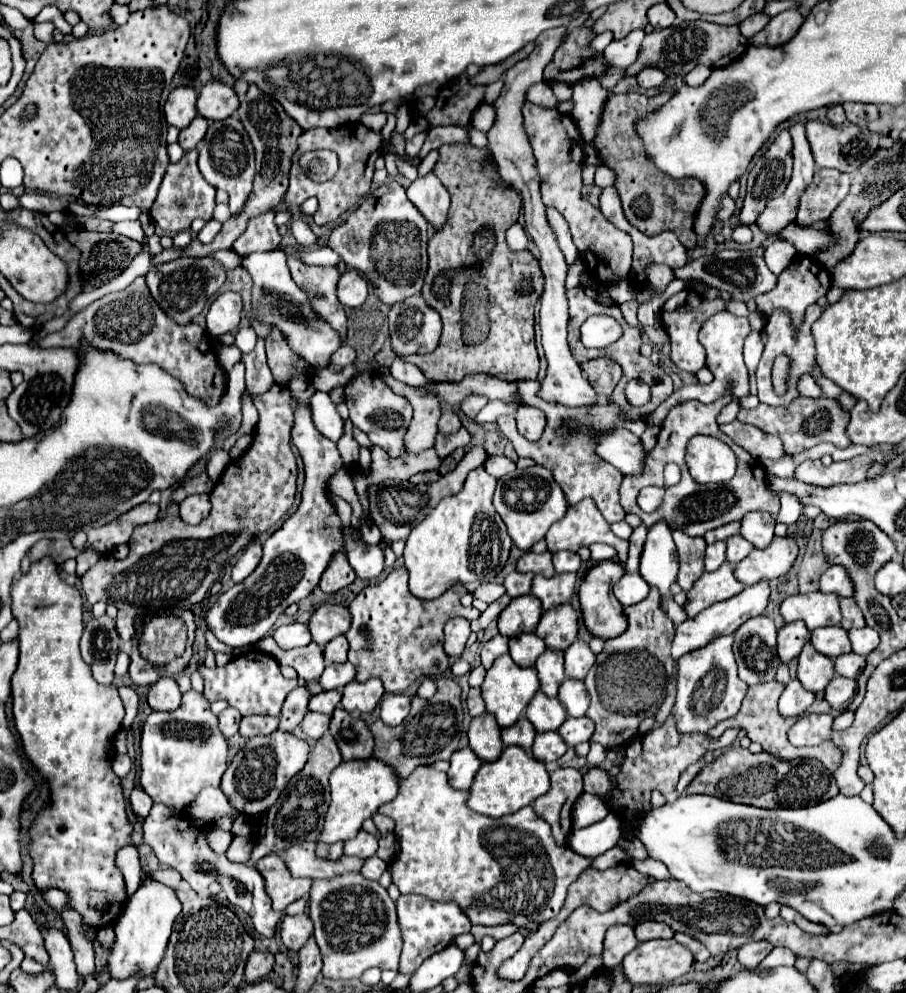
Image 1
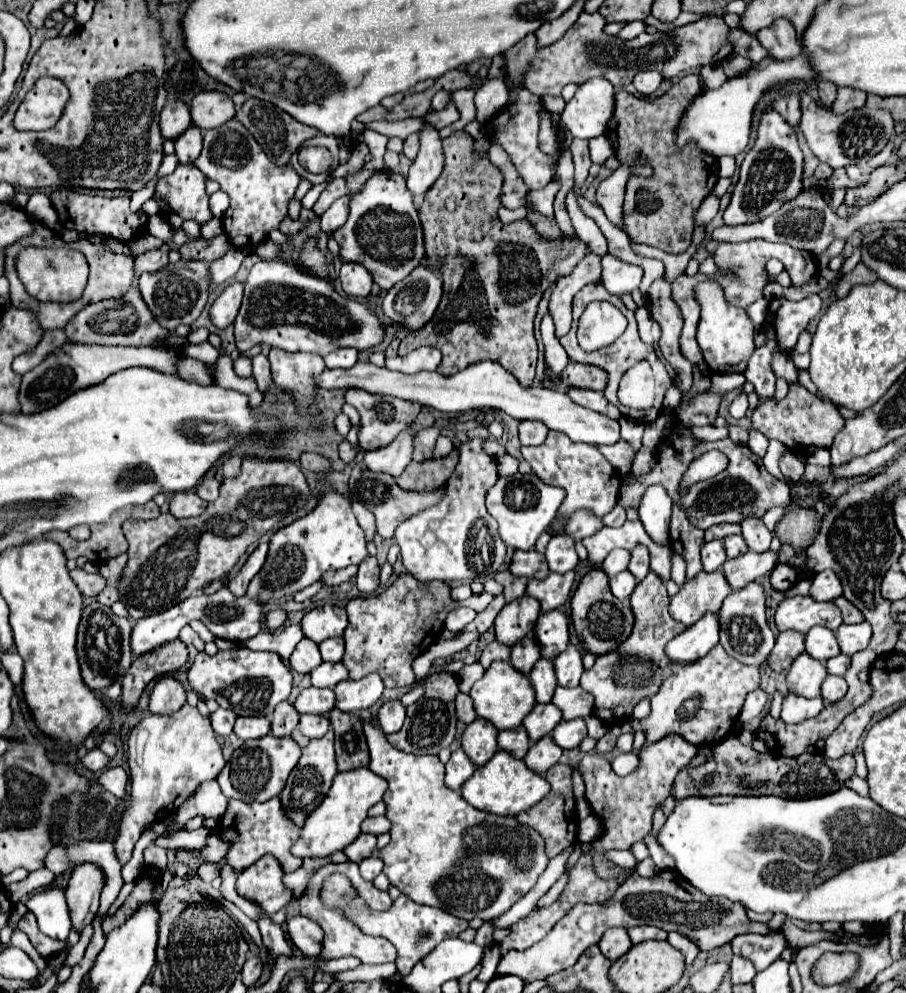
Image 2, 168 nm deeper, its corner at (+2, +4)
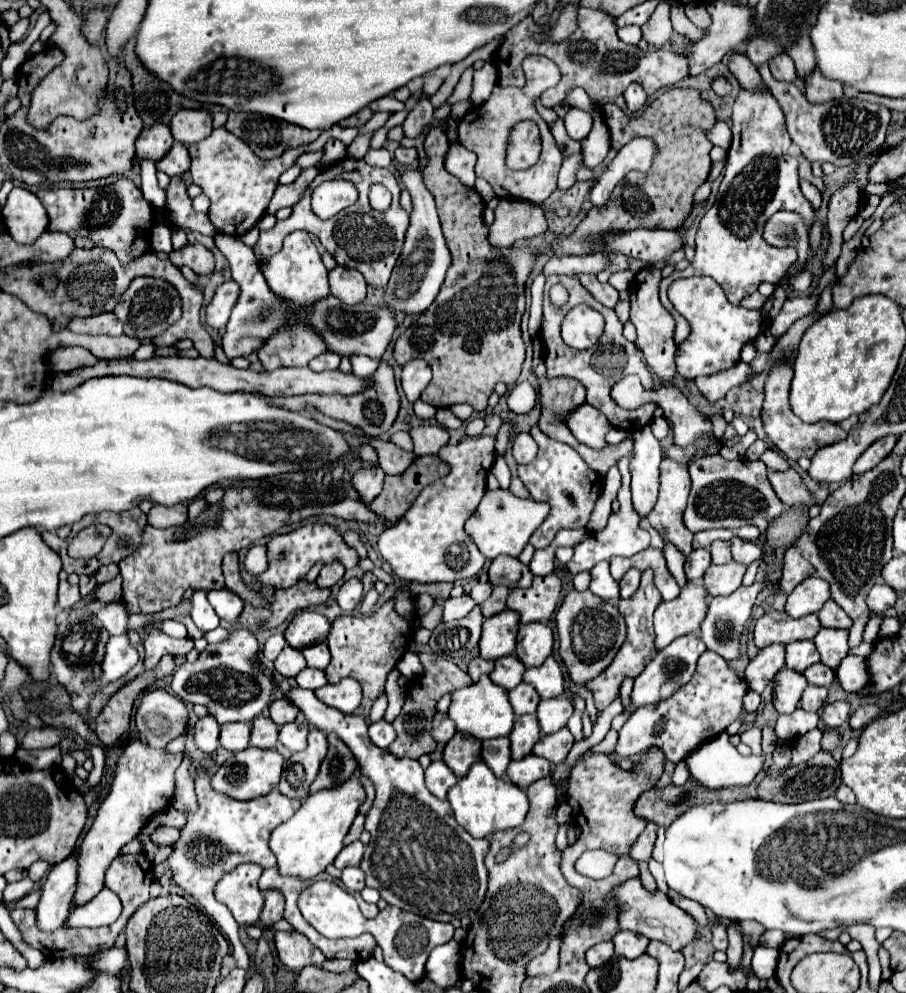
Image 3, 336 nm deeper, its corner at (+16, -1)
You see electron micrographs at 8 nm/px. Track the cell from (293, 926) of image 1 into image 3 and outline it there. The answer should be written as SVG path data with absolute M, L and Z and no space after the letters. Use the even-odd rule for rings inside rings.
M296 930L276 932L274 944L280 962L292 972L300 972L308 964L322 964L326 960L324 954L312 946L304 934L296 934Z

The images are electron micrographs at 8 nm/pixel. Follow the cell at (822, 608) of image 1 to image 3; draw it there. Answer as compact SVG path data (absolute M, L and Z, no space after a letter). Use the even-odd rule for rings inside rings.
M770 610L756 620L754 642L758 648L764 648L776 642L790 644L794 640L812 640L820 628L822 626L816 614L808 614L804 618L788 618L784 610Z

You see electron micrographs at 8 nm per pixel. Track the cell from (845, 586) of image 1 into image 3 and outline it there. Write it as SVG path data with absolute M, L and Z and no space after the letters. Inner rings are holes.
M806 578L788 596L786 610L792 618L800 618L810 612L818 612L828 598L830 598L828 582L824 582L822 578Z

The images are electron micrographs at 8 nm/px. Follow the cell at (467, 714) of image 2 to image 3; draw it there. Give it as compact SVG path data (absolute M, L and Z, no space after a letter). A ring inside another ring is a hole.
M438 712L434 716L434 726L432 726L432 736L436 742L448 742L456 734L456 726L452 720L448 720L446 712Z

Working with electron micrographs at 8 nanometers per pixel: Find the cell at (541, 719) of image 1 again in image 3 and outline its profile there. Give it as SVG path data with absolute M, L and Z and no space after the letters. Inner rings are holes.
M524 714L524 718L516 718L514 728L510 732L512 742L512 760L520 760L532 752L532 746L540 738L540 724L534 714Z

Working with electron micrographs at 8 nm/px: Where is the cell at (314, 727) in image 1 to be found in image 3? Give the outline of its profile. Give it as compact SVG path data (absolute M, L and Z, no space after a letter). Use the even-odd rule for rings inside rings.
M290 722L280 726L280 742L290 750L290 752L300 752L306 746L306 736L308 736L308 724L302 722Z

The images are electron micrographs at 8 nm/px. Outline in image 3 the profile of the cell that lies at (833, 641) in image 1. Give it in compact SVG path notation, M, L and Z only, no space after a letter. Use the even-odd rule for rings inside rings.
M808 640L808 642L790 642L786 646L786 666L788 668L792 668L796 672L804 672L814 662L820 662L820 654L818 654L812 640Z

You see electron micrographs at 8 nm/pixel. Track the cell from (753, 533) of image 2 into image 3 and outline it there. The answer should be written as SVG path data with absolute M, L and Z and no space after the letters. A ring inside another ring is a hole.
M734 536L734 538L730 540L730 546L732 546L732 556L734 556L734 560L740 562L740 564L746 564L746 566L748 566L750 562L754 562L756 558L762 556L762 550L760 550L760 546L758 546L756 542L742 540L742 538L738 538L738 536Z

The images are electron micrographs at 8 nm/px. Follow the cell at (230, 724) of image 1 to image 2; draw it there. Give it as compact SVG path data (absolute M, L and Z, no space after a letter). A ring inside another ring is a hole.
M216 709L212 715L210 715L210 721L212 721L212 729L216 735L230 735L232 729L234 729L234 721L236 721L236 715L228 709Z

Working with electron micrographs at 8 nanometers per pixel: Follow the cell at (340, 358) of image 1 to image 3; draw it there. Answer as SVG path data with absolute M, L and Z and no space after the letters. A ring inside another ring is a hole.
M324 352L320 356L316 356L308 368L310 370L316 370L316 372L324 372L324 370L338 370L340 366L340 356L338 354L330 354L330 352Z

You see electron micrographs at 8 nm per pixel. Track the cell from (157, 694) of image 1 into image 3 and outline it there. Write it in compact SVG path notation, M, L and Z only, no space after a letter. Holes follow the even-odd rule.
M162 688L144 694L136 712L136 726L150 746L164 748L186 724L188 712L180 698Z

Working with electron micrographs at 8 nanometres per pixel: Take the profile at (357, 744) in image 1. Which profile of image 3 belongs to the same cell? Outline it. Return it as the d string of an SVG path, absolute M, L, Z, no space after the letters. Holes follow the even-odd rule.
M328 734L328 752L326 758L322 760L320 772L310 792L338 786L344 780L348 780L354 774L354 770L356 770L354 754L348 750L348 746L344 746L344 742L340 742L340 738L336 738L336 734Z

